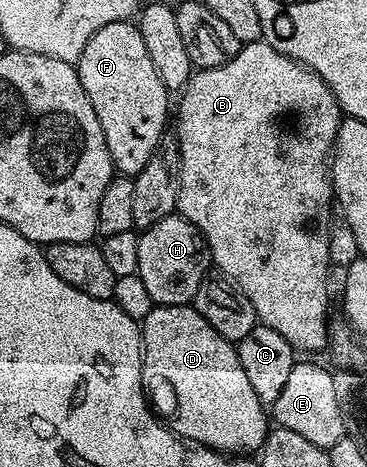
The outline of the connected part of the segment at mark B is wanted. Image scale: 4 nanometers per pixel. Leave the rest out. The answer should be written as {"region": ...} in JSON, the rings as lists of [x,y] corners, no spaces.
{"region":[[[259,40],[245,43],[239,49],[238,55],[220,68],[195,69],[186,81],[180,97],[182,99],[178,102],[176,137],[182,166],[178,169],[180,192],[177,213],[188,219],[202,233],[202,241],[206,243],[209,257],[213,265],[214,262],[218,265],[217,273],[233,282],[244,296],[248,296],[261,325],[280,332],[280,336],[284,336],[284,340],[288,340],[288,344],[294,347],[295,351],[325,351],[329,340],[328,313],[326,314],[326,269],[331,269],[332,266],[328,256],[328,232],[332,221],[332,213],[330,214],[332,187],[328,159],[334,149],[336,132],[344,117],[342,110],[338,107],[336,96],[332,96],[328,84],[324,84],[324,80],[320,80],[320,76],[313,74],[308,67],[276,52],[276,48],[272,48],[265,40]]]}

